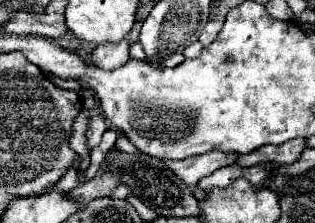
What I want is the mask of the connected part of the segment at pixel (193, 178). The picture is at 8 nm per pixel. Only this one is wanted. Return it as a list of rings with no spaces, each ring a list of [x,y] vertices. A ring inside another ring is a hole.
[[[208,152],[202,156],[192,156],[192,158],[184,158],[184,160],[168,160],[164,158],[162,164],[174,172],[186,186],[194,188],[196,182],[208,174],[212,174],[214,170],[232,164],[232,158],[236,158],[234,154],[224,154],[224,152]]]

